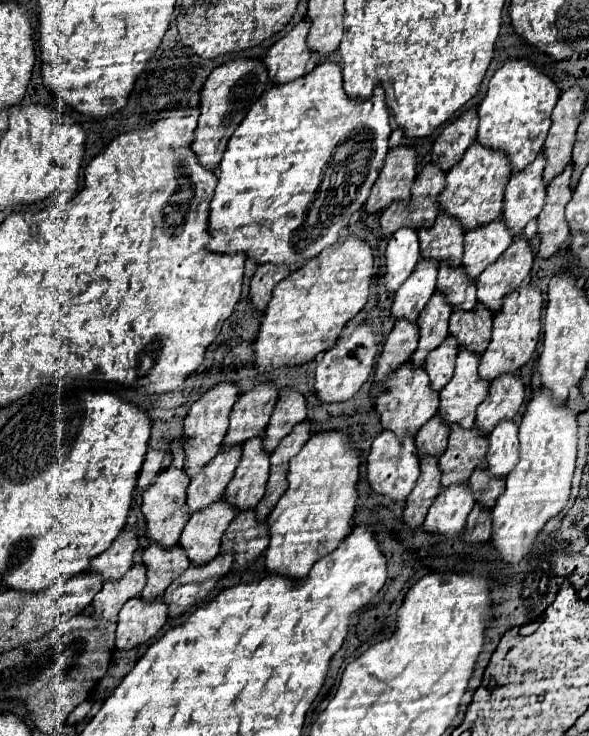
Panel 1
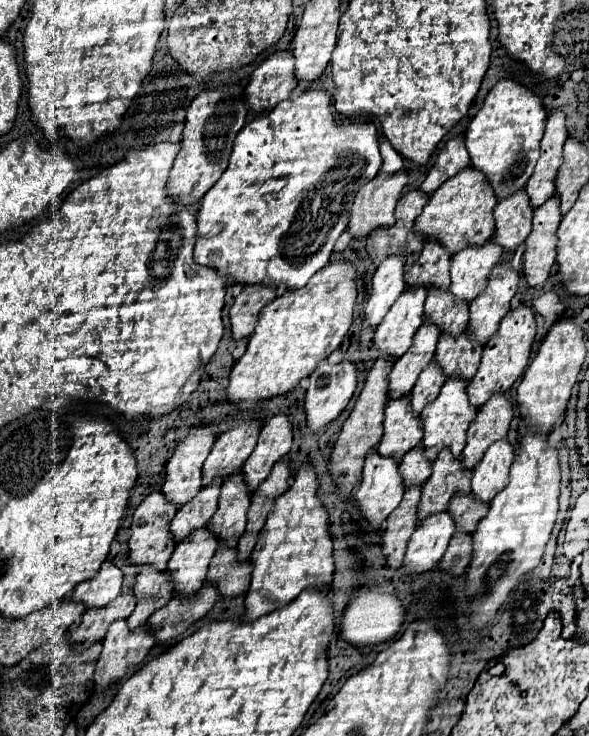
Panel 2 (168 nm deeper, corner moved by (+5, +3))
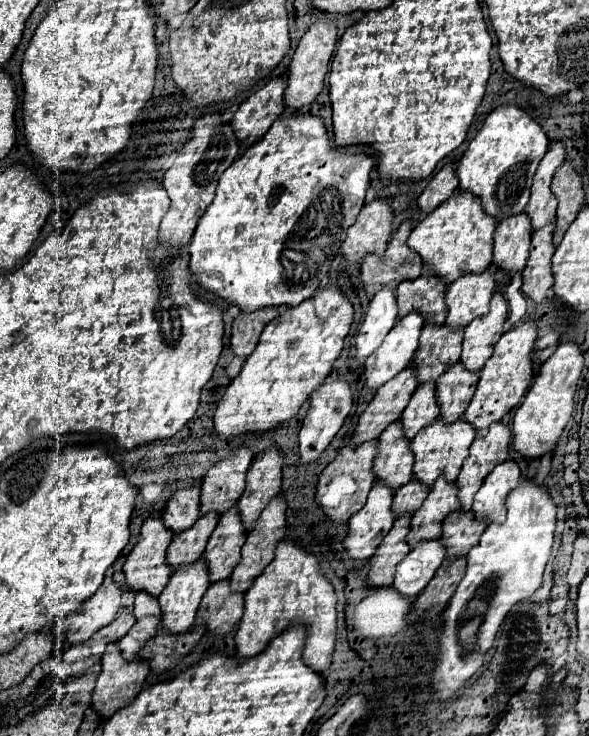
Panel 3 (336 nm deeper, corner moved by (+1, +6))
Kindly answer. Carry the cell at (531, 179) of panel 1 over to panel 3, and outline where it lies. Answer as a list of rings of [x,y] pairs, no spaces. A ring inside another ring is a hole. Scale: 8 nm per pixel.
[[[526,212],[498,222],[494,232],[494,264],[514,274],[524,270],[530,254],[532,224]]]

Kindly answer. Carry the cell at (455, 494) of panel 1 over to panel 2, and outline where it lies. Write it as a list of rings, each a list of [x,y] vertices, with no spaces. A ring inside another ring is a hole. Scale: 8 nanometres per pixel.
[[[448,511],[426,517],[426,521],[422,521],[422,525],[416,527],[408,543],[402,571],[406,575],[418,575],[418,573],[432,571],[442,559],[454,531],[456,527]]]

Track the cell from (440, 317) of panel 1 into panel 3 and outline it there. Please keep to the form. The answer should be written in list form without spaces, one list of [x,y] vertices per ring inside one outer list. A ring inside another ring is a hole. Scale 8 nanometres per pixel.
[[[406,366],[402,374],[386,382],[386,386],[380,386],[374,400],[368,404],[358,420],[352,444],[362,444],[366,440],[378,438],[390,422],[398,420],[416,386],[418,382],[414,382],[414,370],[410,370],[410,366]]]

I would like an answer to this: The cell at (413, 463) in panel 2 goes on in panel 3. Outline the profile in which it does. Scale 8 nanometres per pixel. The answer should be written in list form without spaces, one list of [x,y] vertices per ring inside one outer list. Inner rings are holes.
[[[412,478],[410,482],[406,482],[404,486],[400,486],[396,490],[396,494],[394,494],[394,514],[396,516],[406,514],[406,512],[414,514],[422,506],[428,492],[430,492],[428,486],[422,486],[418,482],[418,478]]]

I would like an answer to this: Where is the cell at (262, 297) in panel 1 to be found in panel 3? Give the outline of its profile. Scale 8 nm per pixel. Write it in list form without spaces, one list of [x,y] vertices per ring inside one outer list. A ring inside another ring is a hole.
[[[266,306],[266,310],[256,310],[254,314],[236,316],[232,324],[232,338],[230,338],[232,352],[238,356],[250,356],[250,352],[258,344],[264,326],[270,320],[274,320],[278,314],[280,314],[278,306]]]

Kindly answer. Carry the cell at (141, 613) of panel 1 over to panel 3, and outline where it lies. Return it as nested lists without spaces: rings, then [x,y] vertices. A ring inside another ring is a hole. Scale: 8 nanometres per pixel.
[[[110,642],[102,656],[102,672],[96,680],[92,704],[102,718],[110,718],[138,694],[148,676],[146,660],[126,660],[118,642]]]

